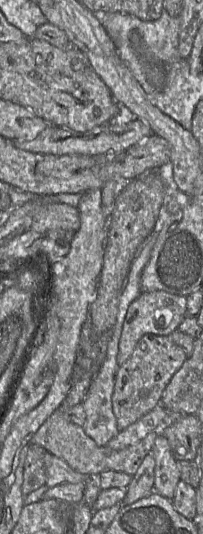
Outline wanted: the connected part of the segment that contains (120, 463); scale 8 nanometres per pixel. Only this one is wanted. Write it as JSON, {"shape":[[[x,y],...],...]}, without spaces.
{"shape":[[[72,373],[72,386],[62,405],[40,426],[34,434],[31,444],[43,447],[49,453],[64,460],[74,470],[86,475],[100,475],[100,473],[104,471],[113,470],[133,476],[137,472],[144,458],[152,451],[157,433],[150,432],[138,443],[121,450],[112,450],[107,445],[98,446],[95,441],[85,433],[83,427],[69,421],[67,415],[67,410],[69,408],[82,403],[91,380],[91,377],[81,377],[80,379],[73,380]]]}

